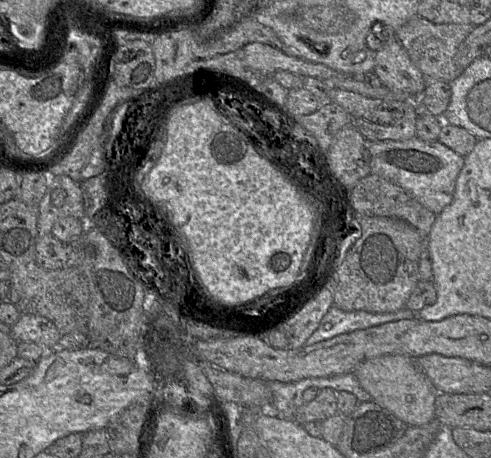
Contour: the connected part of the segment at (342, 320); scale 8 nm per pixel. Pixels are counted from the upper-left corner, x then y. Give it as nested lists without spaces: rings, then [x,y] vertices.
[[[332,305],[322,318],[318,328],[306,340],[304,346],[311,346],[337,335],[403,319],[416,318],[416,312],[403,308],[392,313],[370,313],[366,311],[342,311]]]

